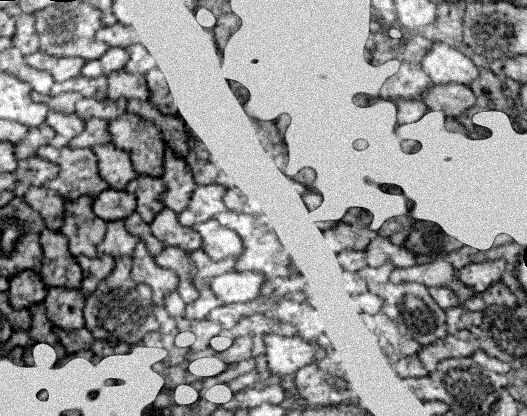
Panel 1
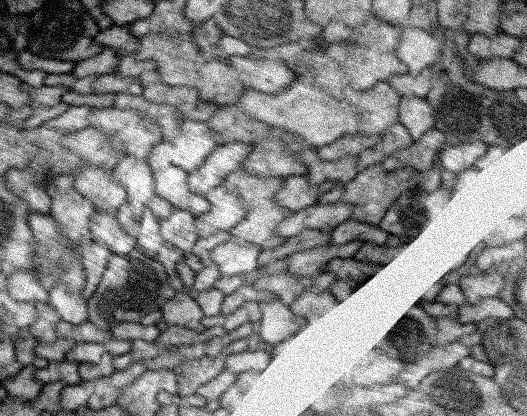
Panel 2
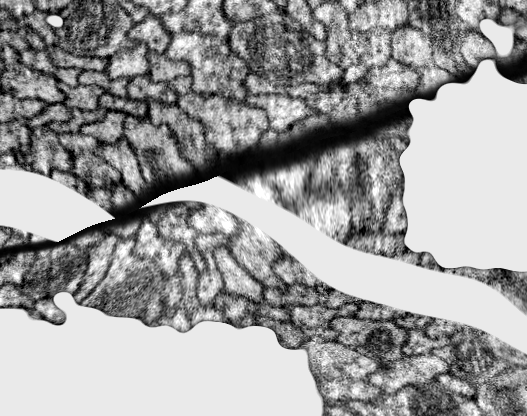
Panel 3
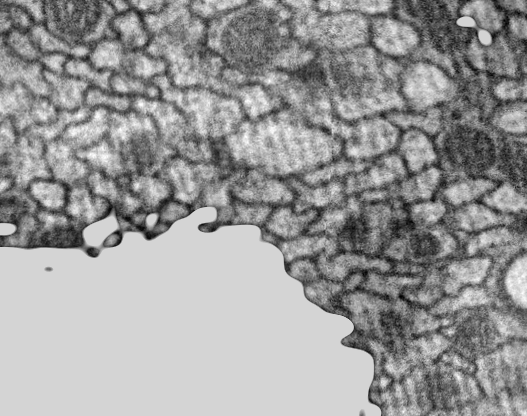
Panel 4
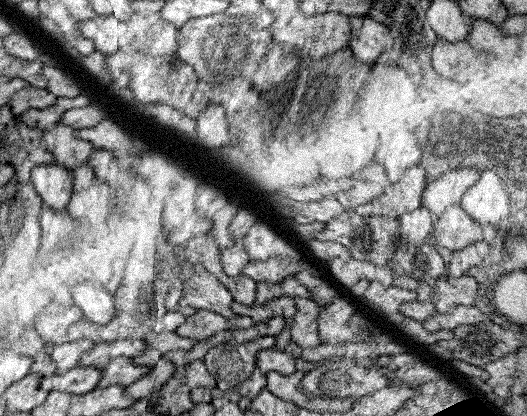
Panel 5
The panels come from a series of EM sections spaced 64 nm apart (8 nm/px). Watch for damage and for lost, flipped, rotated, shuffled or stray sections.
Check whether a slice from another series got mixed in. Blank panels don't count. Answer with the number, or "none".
none

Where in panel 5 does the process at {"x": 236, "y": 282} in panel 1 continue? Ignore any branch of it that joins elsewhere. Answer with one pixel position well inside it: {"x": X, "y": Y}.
{"x": 260, "y": 240}

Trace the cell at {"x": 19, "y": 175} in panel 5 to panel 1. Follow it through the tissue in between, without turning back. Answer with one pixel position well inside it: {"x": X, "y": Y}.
{"x": 37, "y": 171}

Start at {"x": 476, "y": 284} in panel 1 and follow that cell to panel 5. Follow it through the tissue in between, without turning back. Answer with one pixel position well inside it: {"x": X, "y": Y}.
{"x": 446, "y": 292}

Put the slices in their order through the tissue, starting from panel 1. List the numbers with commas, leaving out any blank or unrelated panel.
1, 2, 3, 4, 5

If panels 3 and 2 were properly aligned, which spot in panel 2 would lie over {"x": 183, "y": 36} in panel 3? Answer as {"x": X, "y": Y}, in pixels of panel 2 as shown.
{"x": 148, "y": 41}

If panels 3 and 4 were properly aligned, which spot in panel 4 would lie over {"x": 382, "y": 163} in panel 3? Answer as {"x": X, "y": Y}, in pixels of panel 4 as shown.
{"x": 378, "y": 218}

